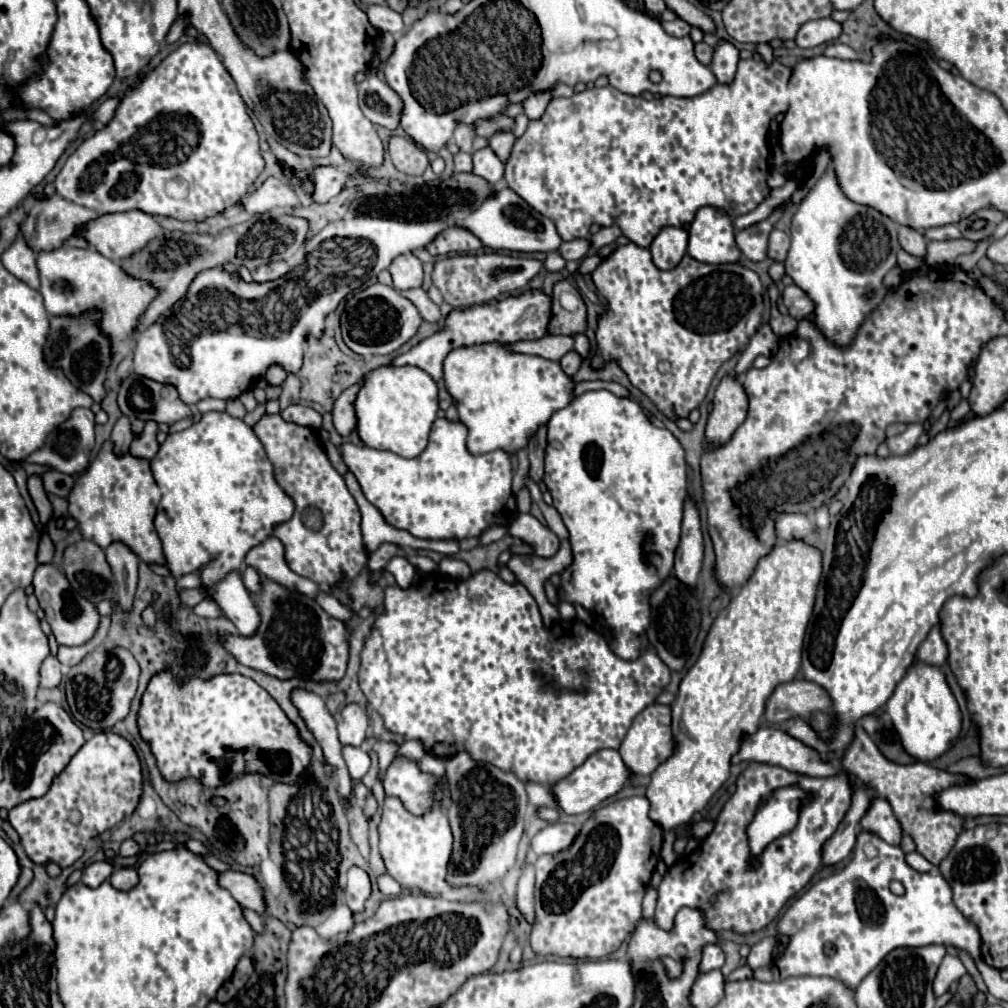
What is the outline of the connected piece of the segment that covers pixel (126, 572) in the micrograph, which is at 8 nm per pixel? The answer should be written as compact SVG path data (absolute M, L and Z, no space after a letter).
M114 541L106 547L106 559L114 571L116 583L118 583L118 603L124 613L132 609L134 591L138 583L138 557L128 549L128 545Z

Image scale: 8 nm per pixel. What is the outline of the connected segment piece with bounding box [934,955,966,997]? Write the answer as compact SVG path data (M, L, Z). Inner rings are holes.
M946 955L940 963L940 969L936 973L936 979L934 979L934 993L936 997L946 993L946 989L958 981L962 975L966 973L966 967L962 965L962 961L956 957L956 955Z

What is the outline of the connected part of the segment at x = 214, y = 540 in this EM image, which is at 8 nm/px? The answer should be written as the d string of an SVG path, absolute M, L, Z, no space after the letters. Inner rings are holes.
M226 411L204 413L202 419L192 423L188 429L168 435L156 457L150 461L150 469L156 483L164 489L162 501L156 509L154 527L162 541L166 567L174 579L188 573L200 573L202 587L208 593L230 571L240 571L248 549L260 545L264 537L272 537L274 527L288 521L294 513L294 501L278 485L274 465L266 457L262 441L256 437L252 427Z

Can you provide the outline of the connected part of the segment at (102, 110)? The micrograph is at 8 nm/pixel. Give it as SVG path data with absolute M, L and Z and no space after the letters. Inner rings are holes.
M108 99L108 101L104 101L100 107L98 107L98 111L94 113L94 117L96 119L100 119L102 123L108 123L110 119L112 119L112 115L114 115L114 109L116 109L116 105L120 103L120 99Z

